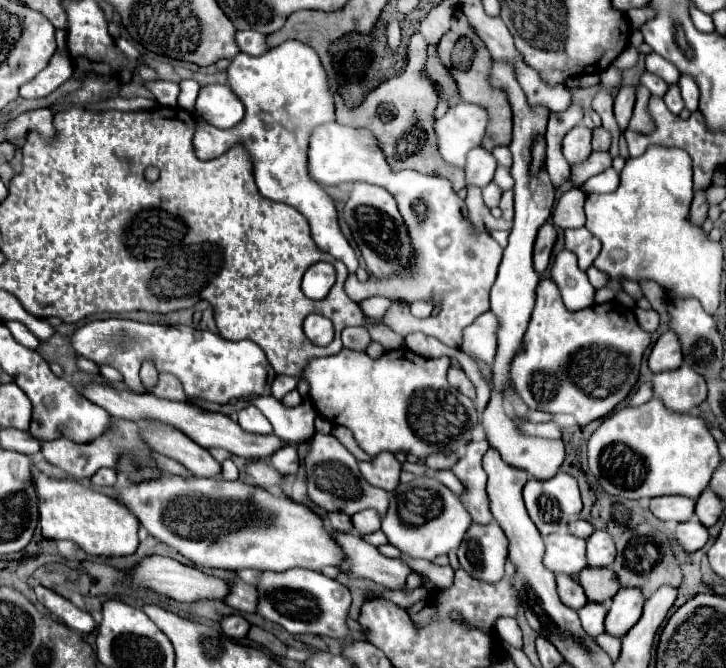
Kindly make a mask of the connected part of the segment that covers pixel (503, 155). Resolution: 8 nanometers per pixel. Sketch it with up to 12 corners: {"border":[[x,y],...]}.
{"border":[[496,146],[492,154],[500,166],[512,166],[508,146]]}

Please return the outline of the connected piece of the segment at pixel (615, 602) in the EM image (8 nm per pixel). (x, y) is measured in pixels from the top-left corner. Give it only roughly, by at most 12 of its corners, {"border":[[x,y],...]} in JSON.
{"border":[[640,588],[612,598],[606,632],[622,638],[642,616]]}

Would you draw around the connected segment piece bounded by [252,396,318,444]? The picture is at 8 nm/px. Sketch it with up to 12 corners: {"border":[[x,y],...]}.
{"border":[[266,396],[252,404],[274,434],[296,444],[312,438],[318,412],[310,400],[290,408]]}

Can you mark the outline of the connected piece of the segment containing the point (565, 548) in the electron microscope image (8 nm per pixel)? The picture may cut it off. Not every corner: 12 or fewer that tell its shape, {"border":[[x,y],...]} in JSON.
{"border":[[550,534],[544,562],[554,574],[578,574],[586,538]]}

